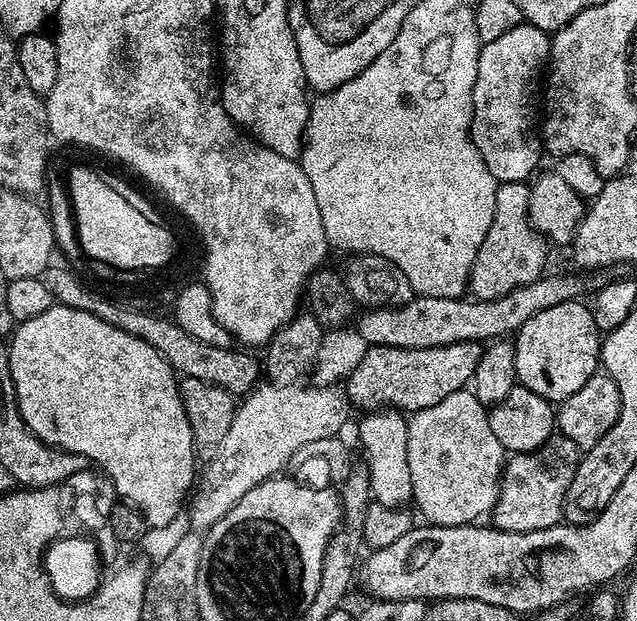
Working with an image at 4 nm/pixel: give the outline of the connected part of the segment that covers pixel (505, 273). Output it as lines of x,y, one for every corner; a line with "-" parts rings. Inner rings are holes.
527,182
502,183
497,186
494,217
469,275
469,290
475,298
497,299
518,287
533,283
545,272
547,240
539,231
526,226
530,191

